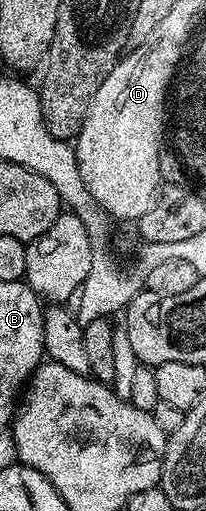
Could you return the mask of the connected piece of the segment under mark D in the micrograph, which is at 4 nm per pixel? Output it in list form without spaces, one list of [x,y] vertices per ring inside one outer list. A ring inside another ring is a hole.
[[[157,32],[120,58],[113,73],[101,81],[89,117],[85,117],[85,125],[73,143],[86,189],[115,221],[140,219],[155,202],[161,187],[159,154],[165,150],[163,119],[165,123],[172,82],[167,73],[172,67],[151,67],[155,45]]]

